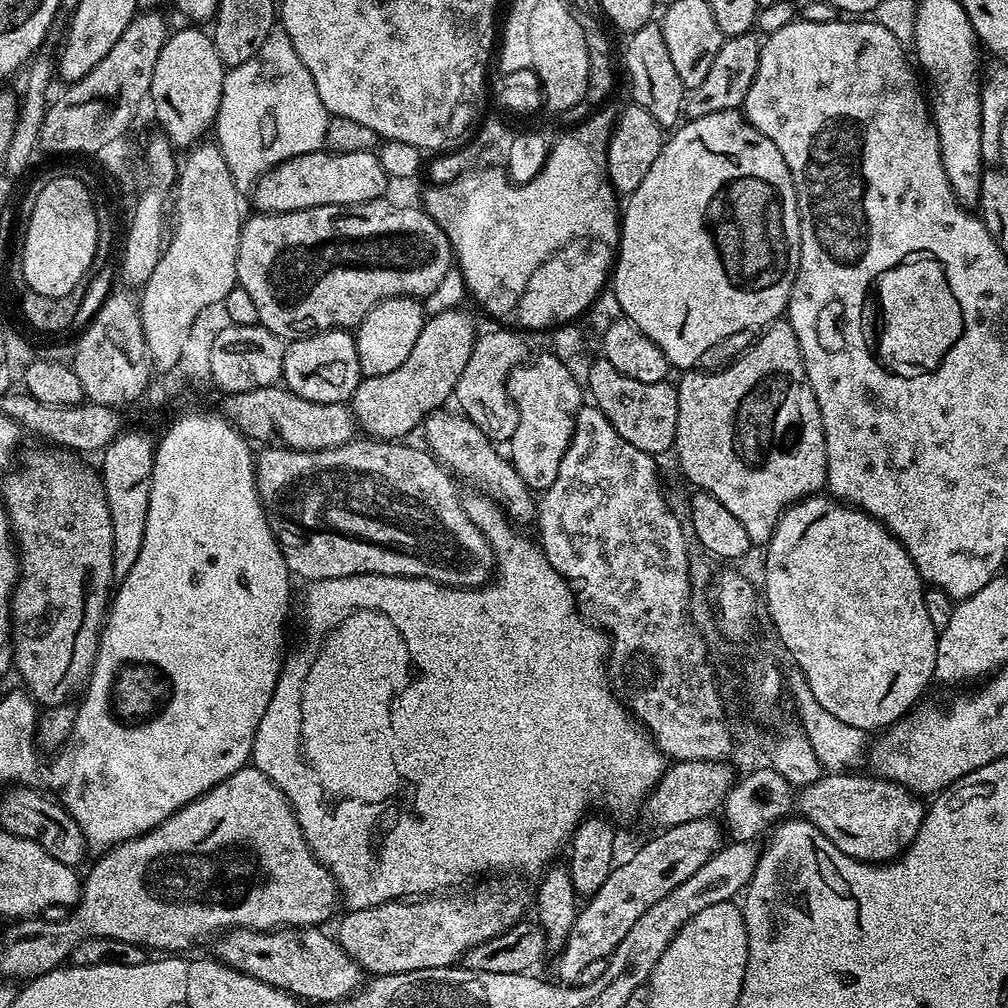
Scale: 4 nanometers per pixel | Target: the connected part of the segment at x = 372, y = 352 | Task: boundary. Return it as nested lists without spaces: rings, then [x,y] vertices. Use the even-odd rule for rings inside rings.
[[[415,296],[386,298],[373,306],[354,332],[361,377],[390,374],[390,370],[402,366],[410,350],[414,350],[418,334],[422,334],[425,319],[424,305]]]

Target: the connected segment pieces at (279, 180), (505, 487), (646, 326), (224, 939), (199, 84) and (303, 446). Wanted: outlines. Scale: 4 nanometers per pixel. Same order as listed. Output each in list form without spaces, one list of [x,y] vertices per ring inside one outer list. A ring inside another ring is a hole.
[[[321,150],[302,154],[298,158],[290,158],[278,166],[274,166],[266,174],[262,174],[255,182],[257,213],[293,212],[306,210],[314,206],[330,206],[331,204],[361,204],[367,200],[379,200],[390,185],[390,178],[382,170],[379,155],[372,152],[328,152]]]
[[[437,410],[425,418],[422,433],[424,432],[423,443],[427,451],[431,452],[449,473],[455,474],[461,481],[469,480],[476,487],[473,489],[489,488],[493,492],[489,493],[502,505],[509,520],[517,525],[531,525],[538,515],[538,500],[532,489],[526,486],[526,482],[518,478],[518,470],[514,470],[511,459],[505,453],[503,456],[496,449],[499,447],[488,440],[486,434],[482,434],[478,426],[474,426],[474,422],[467,420],[459,411],[448,411]]]
[[[739,111],[706,114],[702,118],[685,119],[665,139],[658,158],[654,158],[654,166],[650,166],[650,174],[642,178],[642,186],[634,190],[628,197],[628,205],[622,208],[620,221],[620,242],[614,261],[614,271],[610,276],[611,291],[616,293],[618,306],[623,319],[634,322],[662,354],[666,354],[669,365],[683,370],[692,370],[696,364],[715,344],[744,332],[747,328],[763,329],[773,320],[781,319],[788,307],[788,299],[794,286],[794,278],[800,261],[800,219],[798,218],[798,202],[796,191],[790,178],[790,170],[786,166],[786,158],[778,151],[778,146],[766,138]]]
[[[319,927],[278,928],[270,932],[259,932],[249,928],[234,928],[219,937],[220,963],[250,974],[263,984],[269,984],[288,992],[301,1001],[313,1000],[331,1005],[336,1000],[345,1000],[365,983],[363,968],[350,958],[342,946],[331,935]]]
[[[184,26],[169,35],[162,46],[162,54],[158,54],[158,62],[154,62],[154,78],[150,82],[150,105],[156,120],[160,123],[159,131],[168,137],[173,148],[187,150],[203,141],[216,123],[218,106],[222,102],[222,86],[226,71],[222,58],[218,58],[218,50],[212,45],[212,37],[200,26]]]
[[[279,385],[231,393],[225,400],[222,412],[228,422],[247,439],[260,440],[262,444],[277,444],[299,452],[321,452],[349,444],[358,432],[351,411],[344,404],[310,402]]]

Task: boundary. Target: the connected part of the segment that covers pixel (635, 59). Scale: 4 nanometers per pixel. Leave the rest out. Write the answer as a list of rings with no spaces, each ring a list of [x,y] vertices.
[[[650,22],[642,30],[634,30],[624,44],[624,72],[628,75],[628,92],[631,103],[642,106],[665,130],[672,130],[681,123],[686,89],[682,78],[670,59],[666,38],[662,38],[659,23]]]

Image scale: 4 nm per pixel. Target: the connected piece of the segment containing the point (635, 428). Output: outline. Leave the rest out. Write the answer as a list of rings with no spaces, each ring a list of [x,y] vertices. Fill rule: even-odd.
[[[603,356],[597,357],[591,364],[586,378],[584,377],[584,384],[593,405],[606,414],[607,420],[626,442],[653,456],[659,456],[675,445],[678,416],[675,386],[666,382],[635,381],[616,370]]]

